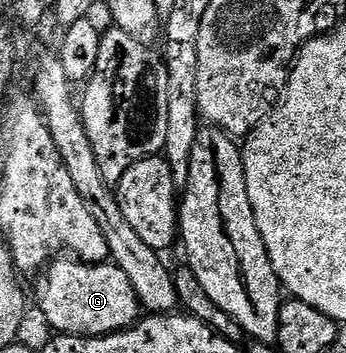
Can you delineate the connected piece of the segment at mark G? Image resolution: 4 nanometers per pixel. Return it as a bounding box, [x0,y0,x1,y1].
[39,257,141,337]

